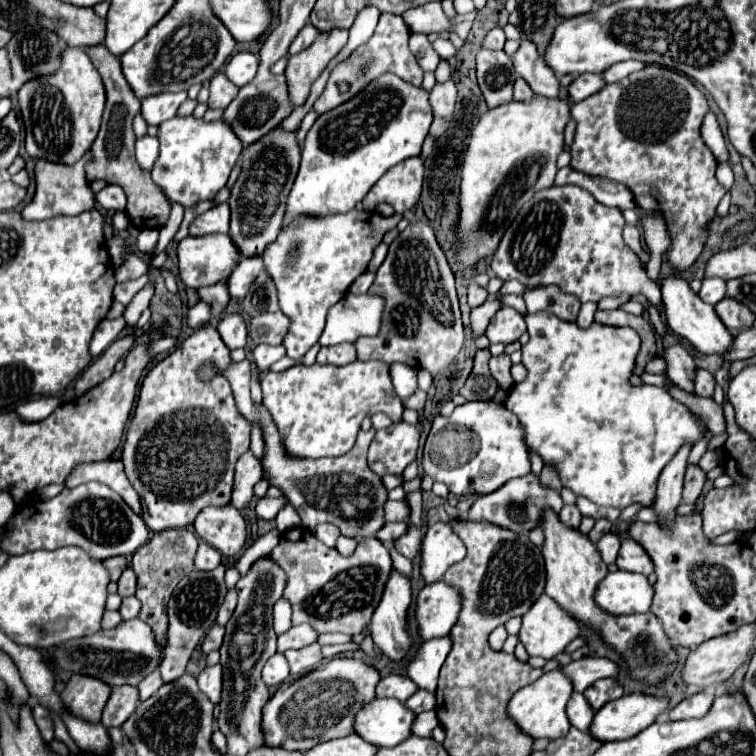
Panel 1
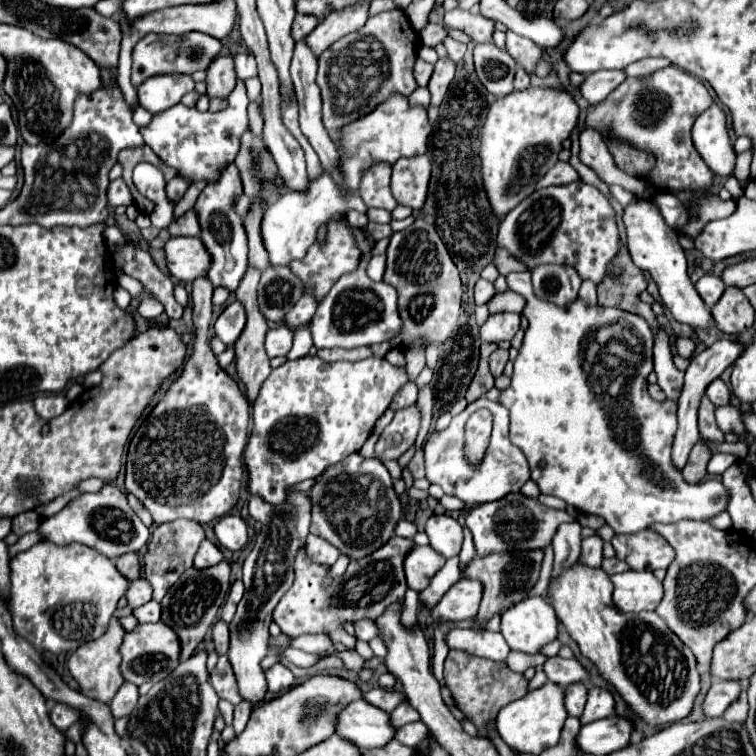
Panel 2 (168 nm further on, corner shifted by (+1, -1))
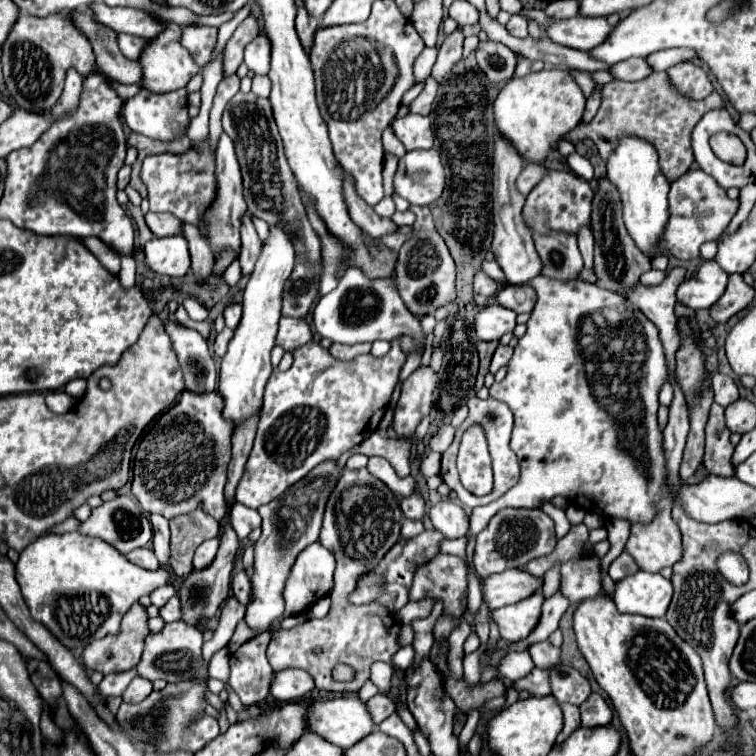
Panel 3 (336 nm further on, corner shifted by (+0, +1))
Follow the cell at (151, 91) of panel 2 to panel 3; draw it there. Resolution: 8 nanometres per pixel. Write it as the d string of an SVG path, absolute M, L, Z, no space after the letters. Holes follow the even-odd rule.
M164 21L164 29L154 39L150 39L148 45L144 45L140 61L144 67L142 85L146 85L146 89L154 89L156 93L168 93L168 89L182 89L200 71L192 55L180 43L180 35L182 35L180 25L172 21Z

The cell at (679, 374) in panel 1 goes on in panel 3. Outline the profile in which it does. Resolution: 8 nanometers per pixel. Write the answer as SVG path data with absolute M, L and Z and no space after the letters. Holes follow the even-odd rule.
M712 403L710 419L706 425L704 467L708 469L708 473L718 477L734 477L732 453L734 453L734 445L730 443L730 431L724 423L724 407Z

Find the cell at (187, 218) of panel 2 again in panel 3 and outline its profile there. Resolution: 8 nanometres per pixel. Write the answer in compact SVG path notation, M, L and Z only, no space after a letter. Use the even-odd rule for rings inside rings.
M148 211L144 215L148 229L156 235L156 237L168 237L168 235L180 235L182 229L182 221L178 221L174 215L170 213L152 213Z

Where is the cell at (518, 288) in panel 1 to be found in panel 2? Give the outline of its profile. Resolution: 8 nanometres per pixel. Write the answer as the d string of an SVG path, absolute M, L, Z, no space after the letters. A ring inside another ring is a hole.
M527 271L525 273L509 273L505 279L507 279L509 289L519 293L527 301L521 315L527 317L529 329L525 331L523 345L519 349L515 363L513 363L515 371L511 377L511 385L505 391L501 391L499 403L511 411L511 427L509 427L511 441L525 453L529 467L531 467L531 479L539 485L541 493L559 497L567 505L573 505L581 513L591 513L591 515L603 517L607 521L607 525L613 527L615 533L637 533L641 529L647 529L651 523L675 523L681 519L703 519L705 521L705 519L725 511L727 495L725 495L723 483L689 485L683 481L679 471L673 471L671 445L673 445L673 437L677 431L677 403L669 401L669 399L655 401L647 393L647 375L653 371L653 333L651 333L649 325L645 323L645 319L641 319L637 315L629 315L625 311L611 309L611 307L599 307L599 305L585 307L579 299L575 299L567 309L559 309L559 307L553 307L553 303L541 303L541 299L537 299L533 295L531 273L527 273Z

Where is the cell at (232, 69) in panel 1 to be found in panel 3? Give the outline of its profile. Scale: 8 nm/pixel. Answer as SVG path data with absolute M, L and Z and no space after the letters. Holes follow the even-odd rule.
M260 33L260 37L256 37L254 41L248 43L246 51L244 51L244 63L248 65L248 69L252 73L258 75L266 75L270 69L270 39Z

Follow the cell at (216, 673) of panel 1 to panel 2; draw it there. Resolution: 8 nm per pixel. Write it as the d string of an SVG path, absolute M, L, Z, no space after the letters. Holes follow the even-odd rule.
M227 655L219 657L215 669L213 669L211 675L209 675L209 681L211 681L213 689L217 691L219 699L227 699L227 701L233 703L233 705L241 703L241 697L237 695L237 683L235 683L235 679L233 679L233 669L229 667Z

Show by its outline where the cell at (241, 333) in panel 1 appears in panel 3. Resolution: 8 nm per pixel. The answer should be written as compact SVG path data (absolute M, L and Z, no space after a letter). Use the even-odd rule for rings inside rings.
M230 303L224 311L224 317L226 317L226 327L230 329L236 329L240 317L242 317L242 305L240 303Z

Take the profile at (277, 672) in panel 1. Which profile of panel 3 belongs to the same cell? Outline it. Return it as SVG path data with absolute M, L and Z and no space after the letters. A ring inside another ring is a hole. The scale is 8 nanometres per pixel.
M304 669L278 671L272 681L272 697L276 701L298 701L314 691L314 679Z

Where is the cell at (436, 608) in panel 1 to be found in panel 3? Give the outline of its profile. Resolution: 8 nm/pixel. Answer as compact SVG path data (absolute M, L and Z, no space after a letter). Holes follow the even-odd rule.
M506 569L504 573L488 577L482 589L490 609L498 609L502 605L528 599L530 595L540 591L542 585L544 585L544 577L530 575L528 571L522 569Z

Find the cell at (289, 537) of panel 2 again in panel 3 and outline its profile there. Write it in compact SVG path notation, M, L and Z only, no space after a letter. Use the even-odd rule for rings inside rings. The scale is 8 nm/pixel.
M336 459L322 461L322 465L316 465L314 471L310 471L294 489L286 489L278 501L272 501L270 505L260 507L262 515L262 537L256 541L256 553L254 553L254 577L252 577L252 589L254 589L254 601L246 607L246 623L256 633L268 629L276 617L284 613L284 583L290 573L292 563L296 561L298 553L308 547L310 543L318 541L324 507L334 491L338 479L342 475L342 469L338 467Z

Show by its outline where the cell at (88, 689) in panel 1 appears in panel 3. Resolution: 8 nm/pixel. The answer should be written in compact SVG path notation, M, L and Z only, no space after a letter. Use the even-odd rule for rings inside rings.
M134 603L130 607L130 611L122 617L122 625L120 625L120 633L118 635L106 635L104 639L98 639L94 643L90 643L84 649L84 665L90 671L102 671L104 675L108 673L116 673L116 671L128 671L134 669L142 657L144 651L144 641L148 637L150 629L148 629L148 613L146 607L142 603Z

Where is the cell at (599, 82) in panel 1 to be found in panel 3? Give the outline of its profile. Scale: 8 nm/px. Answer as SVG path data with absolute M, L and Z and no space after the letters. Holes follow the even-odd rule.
M632 57L632 59L616 63L610 71L614 73L616 79L622 79L622 81L640 81L640 79L648 77L654 69L648 65L646 57Z

